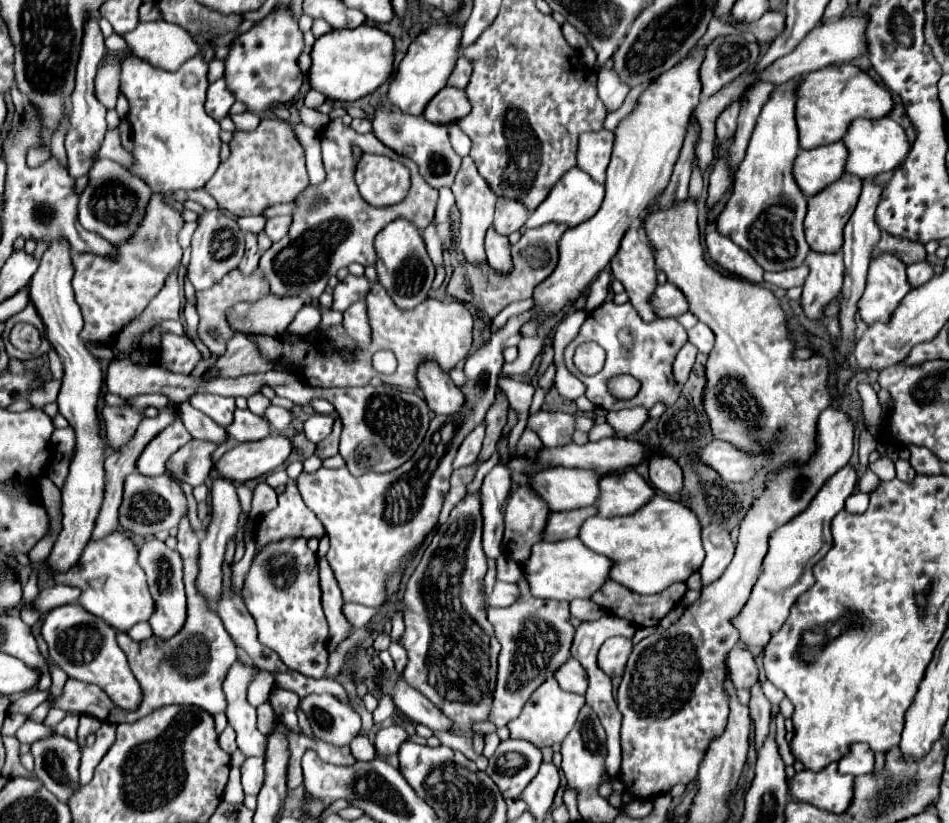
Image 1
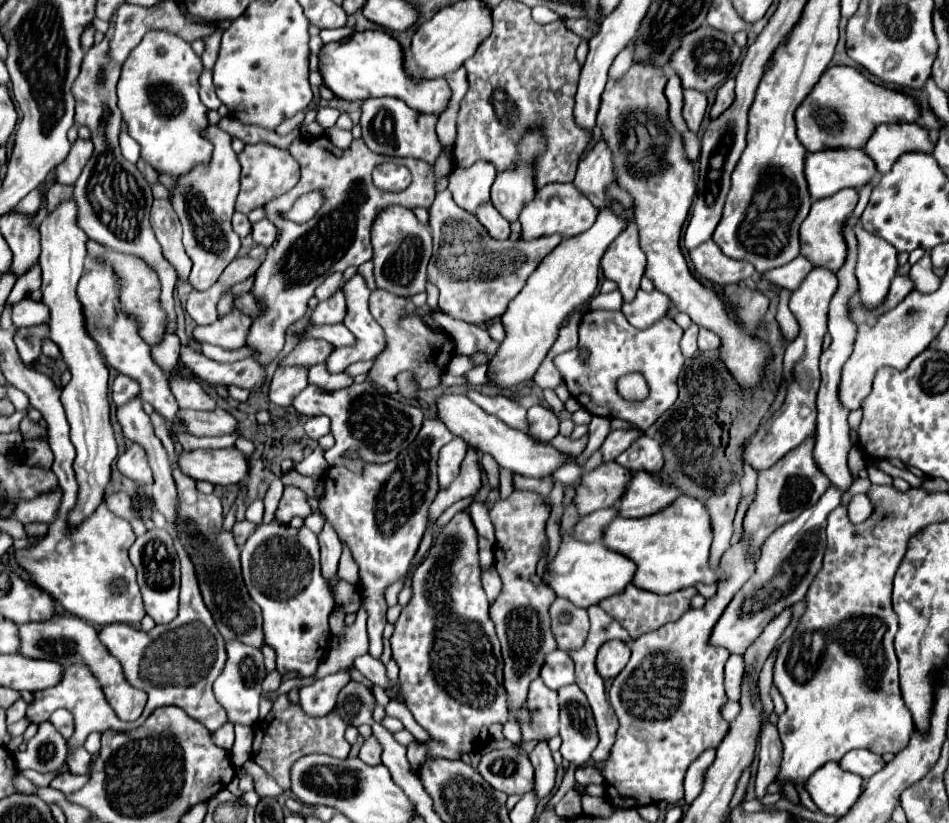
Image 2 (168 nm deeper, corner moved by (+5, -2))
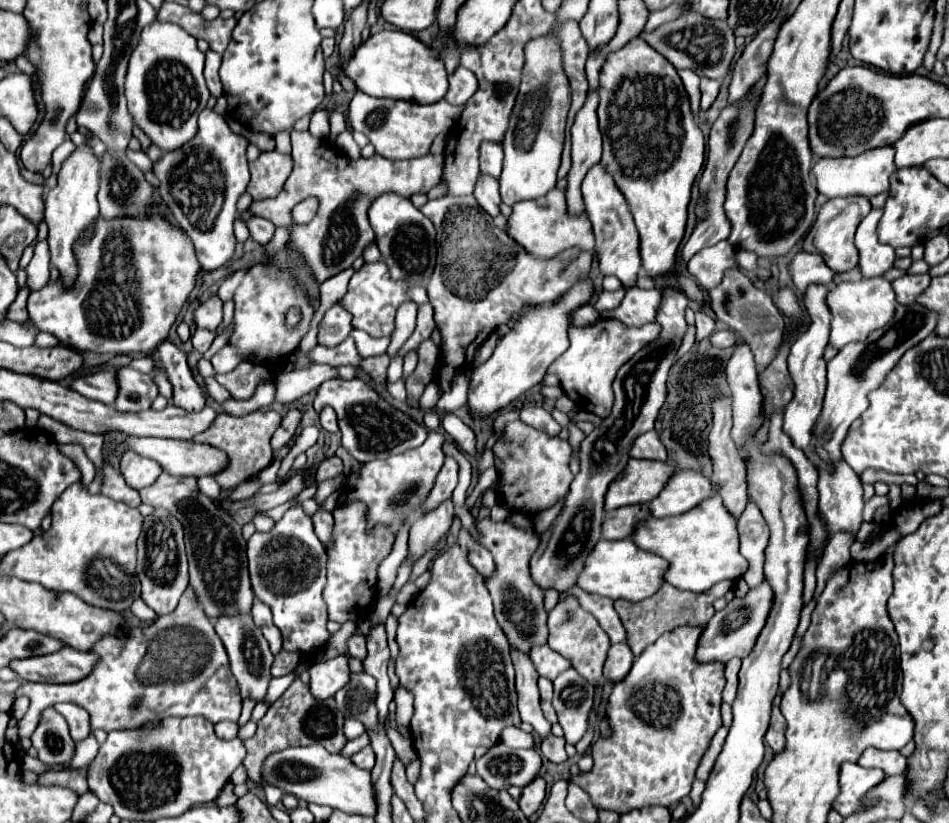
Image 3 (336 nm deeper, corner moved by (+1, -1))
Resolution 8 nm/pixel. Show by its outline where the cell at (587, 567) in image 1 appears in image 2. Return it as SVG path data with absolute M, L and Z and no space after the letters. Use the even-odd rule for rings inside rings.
M564 540L560 544L556 558L548 564L548 570L542 580L544 584L552 586L558 596L564 594L564 598L568 598L576 606L588 608L592 604L598 604L604 598L622 594L622 590L628 584L632 584L634 574L636 574L636 564L630 558L606 548L600 542L586 544L578 540Z

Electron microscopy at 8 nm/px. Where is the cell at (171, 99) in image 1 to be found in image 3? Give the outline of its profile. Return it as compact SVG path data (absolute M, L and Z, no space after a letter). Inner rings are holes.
M154 21L142 31L140 43L132 51L128 73L126 73L126 99L128 99L128 111L134 119L134 123L150 137L152 145L156 145L160 151L170 153L172 149L180 149L180 145L186 145L198 129L198 115L206 107L206 101L210 97L210 91L204 83L204 53L198 51L196 39L186 33L182 27L174 23L162 23Z

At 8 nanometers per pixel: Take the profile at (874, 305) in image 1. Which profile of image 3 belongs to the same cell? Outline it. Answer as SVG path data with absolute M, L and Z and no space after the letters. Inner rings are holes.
M872 209L862 219L862 223L858 225L858 231L856 231L856 249L860 253L858 267L860 267L862 277L866 277L866 279L884 275L888 269L894 267L894 261L896 261L894 247L882 245L878 241L876 225L878 225L880 217L882 217L882 209Z

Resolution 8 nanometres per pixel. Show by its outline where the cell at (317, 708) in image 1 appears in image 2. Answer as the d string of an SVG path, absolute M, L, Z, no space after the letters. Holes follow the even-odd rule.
M336 672L328 674L320 680L314 680L308 686L302 686L300 690L300 706L306 714L312 716L324 716L334 710L338 692L348 684L350 674L348 672Z

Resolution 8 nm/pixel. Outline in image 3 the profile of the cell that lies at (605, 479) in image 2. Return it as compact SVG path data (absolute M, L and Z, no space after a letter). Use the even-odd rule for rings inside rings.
M630 459L624 467L624 473L620 473L620 477L616 477L616 481L612 481L608 487L604 497L604 511L652 501L674 471L674 467L660 461Z

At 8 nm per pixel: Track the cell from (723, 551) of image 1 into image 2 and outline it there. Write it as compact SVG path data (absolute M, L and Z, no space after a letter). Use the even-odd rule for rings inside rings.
M730 480L722 494L712 494L708 498L706 506L708 506L712 528L714 528L714 542L712 542L712 568L714 570L718 570L720 558L730 546L730 538L734 532L732 522L734 522L740 500L742 500L742 488L738 480Z

